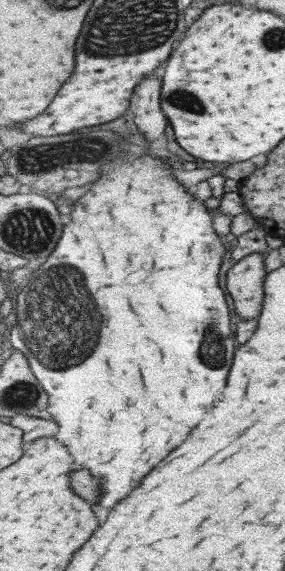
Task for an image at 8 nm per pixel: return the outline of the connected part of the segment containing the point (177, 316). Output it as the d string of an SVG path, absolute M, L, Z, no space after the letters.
M130 153L120 156L120 159L104 165L102 177L96 180L96 185L76 201L72 223L65 224L65 232L58 247L50 257L41 262L34 275L17 294L16 308L18 311L18 327L22 328L20 341L24 343L24 354L31 359L32 369L39 377L42 385L51 394L50 410L53 419L61 427L59 438L66 443L78 467L90 469L96 475L104 477L106 497L100 507L116 507L124 497L128 497L140 481L148 473L152 473L174 449L178 449L184 441L190 439L192 431L200 425L204 415L214 407L222 397L228 385L228 377L234 365L234 357L238 351L238 339L234 333L234 317L230 303L226 299L220 283L220 271L224 265L226 243L224 237L214 227L214 215L206 207L204 201L194 197L195 188L182 185L174 173L172 163L160 157L132 157Z

